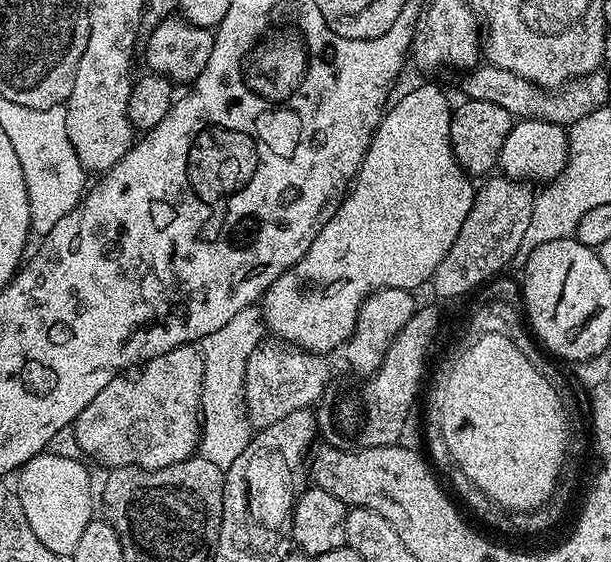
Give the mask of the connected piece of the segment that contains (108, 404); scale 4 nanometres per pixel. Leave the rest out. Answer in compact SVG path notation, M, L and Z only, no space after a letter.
M190 343L182 344L179 348L169 350L165 354L161 354L157 358L146 361L142 365L140 376L131 376L135 374L120 374L115 377L113 382L109 382L109 386L105 386L105 390L101 390L101 394L97 394L97 398L93 398L93 402L89 402L89 406L85 406L85 410L81 410L81 414L75 420L73 431L76 442L79 444L80 453L85 457L92 456L99 464L107 464L108 469L112 468L164 468L165 466L173 466L177 462L186 460L189 456L196 455L197 445L200 437L200 404L199 397L203 378L203 360L198 347L192 346Z

